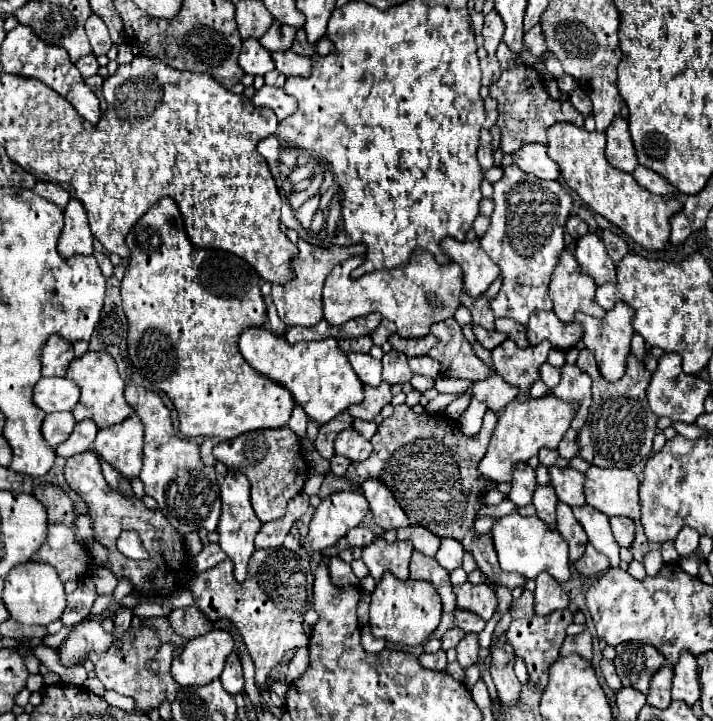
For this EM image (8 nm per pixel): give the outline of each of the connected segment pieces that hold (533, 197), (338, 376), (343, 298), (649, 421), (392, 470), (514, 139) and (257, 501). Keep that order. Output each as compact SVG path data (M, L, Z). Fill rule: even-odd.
M516 164L504 168L504 176L494 184L494 214L490 216L490 226L480 238L484 252L500 266L504 284L490 308L496 318L510 318L520 324L528 324L528 318L536 310L552 310L552 300L548 296L548 286L554 268L558 266L558 256L564 250L564 226L572 210L572 198L558 180L540 180L532 174L522 172Z
M250 326L242 330L238 346L254 370L276 380L278 384L284 384L292 392L296 404L302 404L306 414L318 424L326 424L350 404L358 404L362 400L362 382L352 370L348 354L340 350L336 338L308 344L290 344L284 334L276 336L266 326Z
M420 248L412 252L410 264L406 264L406 268L368 272L356 280L350 278L348 262L342 262L330 272L324 284L324 318L328 320L328 324L340 326L352 318L380 312L382 318L396 324L400 336L420 338L430 334L430 326L434 322L442 322L454 316L454 312L460 308L462 290L462 268L456 262L436 264L432 254Z
M588 348L580 350L576 366L588 372L588 376L592 378L592 406L586 424L584 428L578 430L578 438L576 438L576 446L580 448L578 456L600 468L632 468L634 464L646 460L652 452L652 440L658 434L658 426L656 426L658 416L648 408L646 402L646 388L652 374L634 354L628 354L624 376L616 382L610 382L600 374L594 352L590 352ZM612 426L616 432L616 440L612 436L614 434Z
M404 404L396 406L394 414L378 424L378 432L372 436L374 450L370 458L360 464L350 464L346 478L354 486L360 486L370 476L384 480L384 484L394 492L398 504L404 508L410 524L420 524L440 538L454 538L462 542L462 546L474 554L478 568L490 582L504 584L512 590L516 586L524 586L526 578L504 572L498 566L492 534L482 536L474 530L474 520L484 508L482 496L494 488L494 482L480 476L478 462L488 448L496 420L496 412L488 408L482 430L474 436L466 436L460 432L458 422L446 414L416 414Z
M512 66L508 68L508 72L502 72L502 76L494 84L490 84L490 96L498 102L496 126L502 132L500 150L504 154L514 154L516 148L520 148L520 144L528 144L528 142L546 144L546 130L552 124L558 122L570 122L576 126L584 124L582 114L576 112L570 100L560 102L560 100L552 100L546 94L542 76L532 66Z
M286 426L252 430L232 440L224 440L214 446L214 456L230 470L240 470L248 476L252 484L252 508L260 522L270 522L284 516L288 500L302 492L302 486L310 474L310 468L302 456L300 438Z

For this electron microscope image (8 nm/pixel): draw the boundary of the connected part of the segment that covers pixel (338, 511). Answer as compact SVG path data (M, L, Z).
M334 492L320 502L310 522L310 532L304 542L310 550L324 550L334 546L346 532L358 526L370 510L362 492Z

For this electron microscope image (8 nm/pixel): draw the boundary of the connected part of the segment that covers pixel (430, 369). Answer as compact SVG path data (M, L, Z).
M430 356L410 358L410 368L414 374L422 374L426 378L438 378L440 376L440 362L430 358Z

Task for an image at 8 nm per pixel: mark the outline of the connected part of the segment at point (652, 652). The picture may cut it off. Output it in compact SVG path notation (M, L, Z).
M624 642L616 646L614 666L626 688L636 688L648 694L648 684L652 674L664 666L664 656L658 648L652 648L642 642Z

